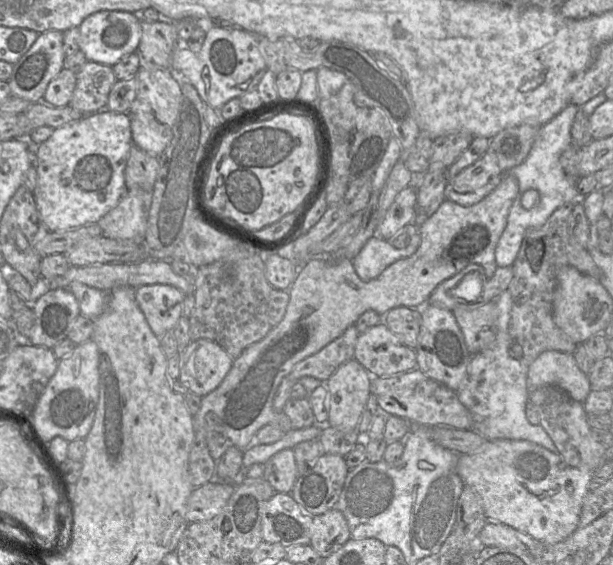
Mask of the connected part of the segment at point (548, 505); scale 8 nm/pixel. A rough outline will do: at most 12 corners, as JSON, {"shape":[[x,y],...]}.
{"shape":[[487,440],[456,472],[488,522],[554,544],[592,471],[528,440]]}

